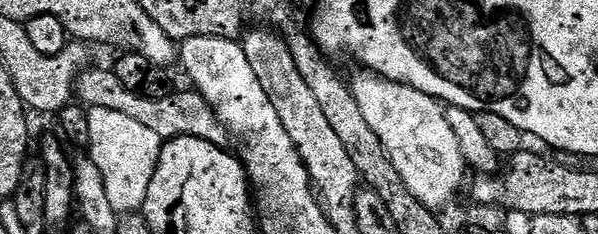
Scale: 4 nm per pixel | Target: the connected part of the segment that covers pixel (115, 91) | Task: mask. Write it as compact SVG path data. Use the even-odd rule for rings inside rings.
M94 68L83 69L74 83L77 100L85 105L87 110L120 111L120 115L129 115L131 119L136 119L136 123L144 123L148 131L160 135L163 139L191 137L192 139L204 139L213 145L225 146L227 144L226 128L222 126L210 104L196 91L189 91L190 93L175 91L164 99L144 99L140 95L132 95L132 91L128 91L128 87L124 87L124 83L120 83L120 79L116 79L116 75L109 68Z

